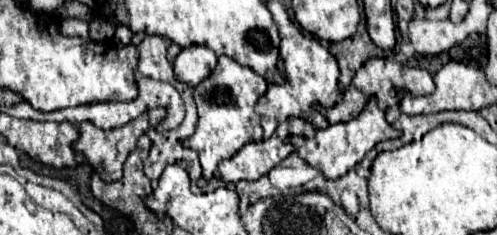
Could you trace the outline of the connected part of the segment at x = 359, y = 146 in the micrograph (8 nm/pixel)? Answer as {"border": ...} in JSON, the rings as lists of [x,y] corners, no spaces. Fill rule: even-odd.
{"border":[[[370,98],[368,104],[364,106],[364,110],[354,120],[332,124],[324,130],[318,130],[316,136],[310,140],[302,138],[302,136],[294,136],[292,144],[296,146],[296,152],[300,154],[302,160],[306,160],[310,166],[320,170],[324,174],[324,178],[336,180],[336,178],[344,176],[350,168],[354,168],[366,156],[366,152],[370,152],[378,142],[384,142],[390,138],[400,138],[400,132],[394,130],[386,122],[384,112],[378,108],[376,100]]]}

